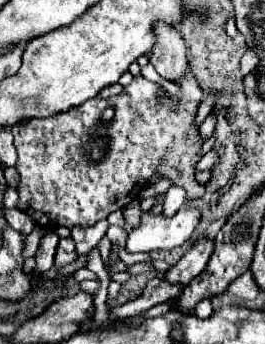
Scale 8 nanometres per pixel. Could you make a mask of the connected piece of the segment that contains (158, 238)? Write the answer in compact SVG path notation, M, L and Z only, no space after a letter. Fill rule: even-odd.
M185 202L175 216L165 216L145 212L141 222L127 236L125 250L135 252L153 252L153 250L173 250L183 246L195 232L201 222L201 208L195 208L191 202Z

